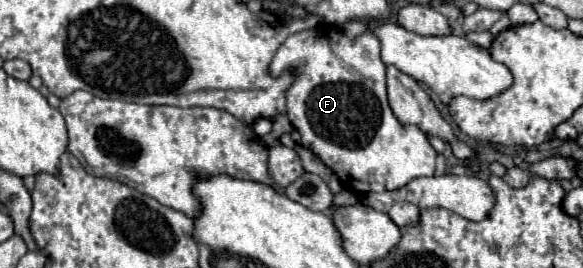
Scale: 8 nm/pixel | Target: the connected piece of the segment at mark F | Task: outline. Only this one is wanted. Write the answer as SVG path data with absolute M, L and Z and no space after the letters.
M319 25L313 29L305 29L293 33L285 39L285 43L277 49L269 73L271 77L279 77L283 69L295 67L299 77L285 91L287 97L287 117L293 127L301 133L301 145L311 149L331 171L341 179L345 189L357 193L369 191L385 191L399 189L409 183L413 177L433 175L435 173L435 149L429 139L417 125L403 125L393 115L387 103L385 91L385 65L379 57L379 41L371 33L359 35L355 39L345 37L341 31L331 29L327 25Z

